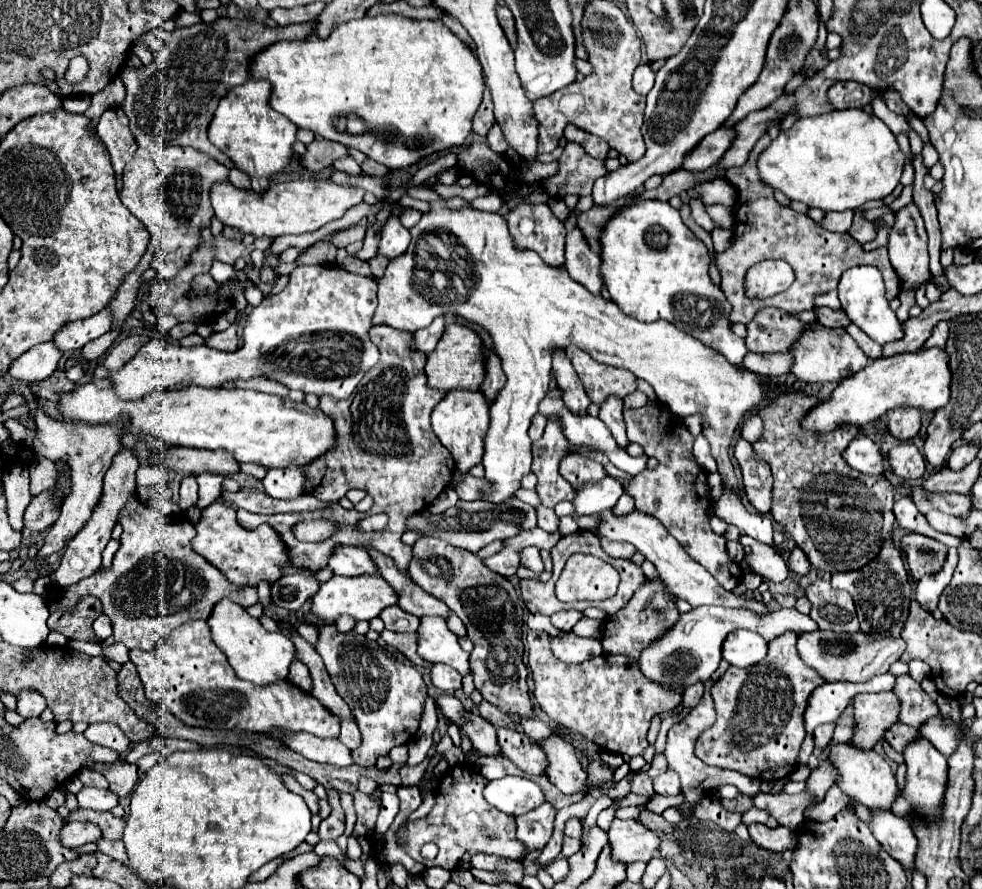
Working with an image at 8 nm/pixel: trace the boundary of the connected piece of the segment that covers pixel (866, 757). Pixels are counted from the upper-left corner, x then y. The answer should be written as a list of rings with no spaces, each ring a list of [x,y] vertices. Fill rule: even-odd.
[[[846,743],[836,745],[830,749],[828,755],[834,763],[834,767],[840,773],[840,781],[838,787],[856,803],[868,807],[868,809],[880,809],[880,811],[890,811],[892,803],[898,797],[898,783],[894,777],[894,771],[890,767],[890,763],[878,755],[876,751],[858,751]]]

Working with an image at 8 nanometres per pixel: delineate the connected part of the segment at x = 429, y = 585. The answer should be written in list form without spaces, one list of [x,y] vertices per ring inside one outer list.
[[[420,537],[414,543],[414,559],[410,563],[408,575],[426,593],[442,599],[464,621],[464,625],[468,629],[468,637],[474,643],[474,651],[470,655],[470,669],[474,673],[474,685],[484,695],[484,699],[494,703],[500,711],[504,711],[508,715],[514,713],[520,717],[534,717],[532,701],[530,701],[528,685],[526,685],[528,673],[526,673],[526,667],[522,663],[522,641],[520,639],[522,639],[524,609],[520,607],[520,599],[518,599],[514,585],[506,577],[490,571],[478,555],[464,551],[460,547],[454,547],[438,537]]]

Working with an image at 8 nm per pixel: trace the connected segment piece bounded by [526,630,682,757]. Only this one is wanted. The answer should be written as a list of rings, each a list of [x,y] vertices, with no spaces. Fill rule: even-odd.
[[[528,630],[528,665],[534,679],[534,699],[540,709],[564,729],[584,735],[602,751],[618,755],[642,755],[648,747],[646,731],[656,713],[670,711],[680,705],[682,697],[670,693],[656,683],[650,683],[634,665],[622,655],[604,653],[586,663],[570,665],[552,653],[552,637],[544,631]]]

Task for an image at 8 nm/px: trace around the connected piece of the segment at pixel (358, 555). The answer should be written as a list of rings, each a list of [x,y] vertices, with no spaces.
[[[336,547],[328,565],[334,571],[334,575],[342,575],[342,577],[358,577],[366,573],[378,575],[378,567],[374,559],[362,547]]]

